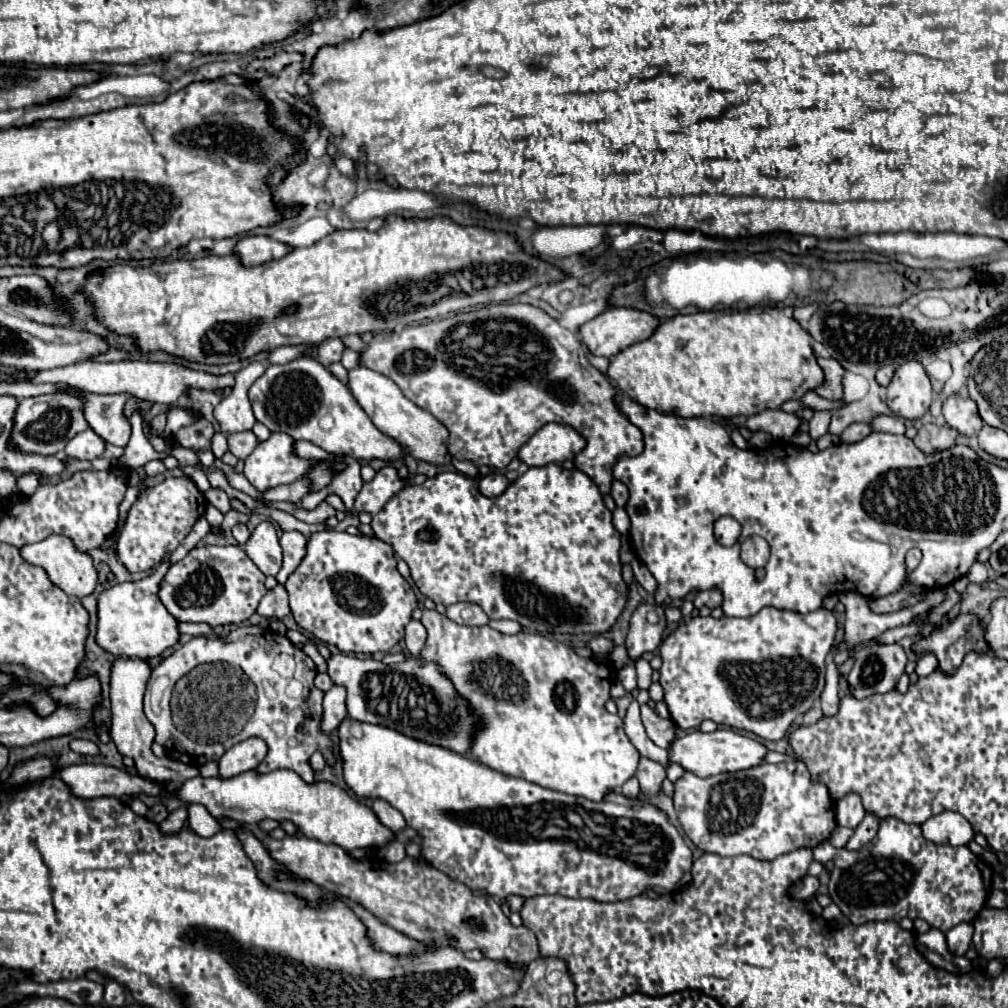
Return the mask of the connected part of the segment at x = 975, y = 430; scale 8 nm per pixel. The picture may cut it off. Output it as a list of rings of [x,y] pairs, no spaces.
[[[959,394],[947,398],[943,402],[943,416],[947,420],[947,426],[957,430],[961,436],[977,436],[983,428],[983,420],[977,412],[977,404],[967,398],[963,400]]]

